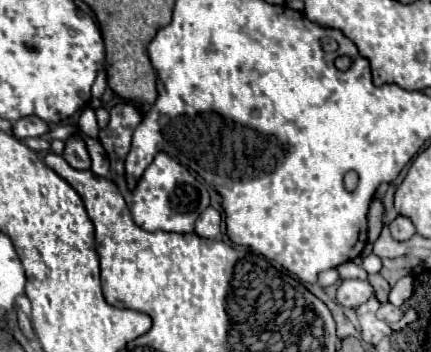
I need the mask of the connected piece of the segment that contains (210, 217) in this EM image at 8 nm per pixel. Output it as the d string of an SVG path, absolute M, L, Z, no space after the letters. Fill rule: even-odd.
M207 207L195 223L195 233L205 239L215 239L219 235L219 225L221 225L219 211L215 211L213 207Z

